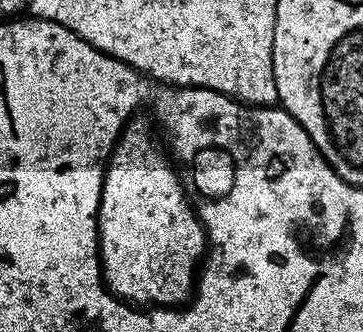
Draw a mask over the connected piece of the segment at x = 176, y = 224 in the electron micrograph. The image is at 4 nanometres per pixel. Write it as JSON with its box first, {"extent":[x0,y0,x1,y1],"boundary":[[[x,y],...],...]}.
{"extent":[97,126,207,308],"boundary":[[[145,126],[122,133],[101,185],[97,240],[101,276],[110,294],[130,304],[177,308],[188,303],[194,293],[207,239],[196,209],[185,199],[182,175],[173,171],[170,155],[162,150],[153,143]]]}

